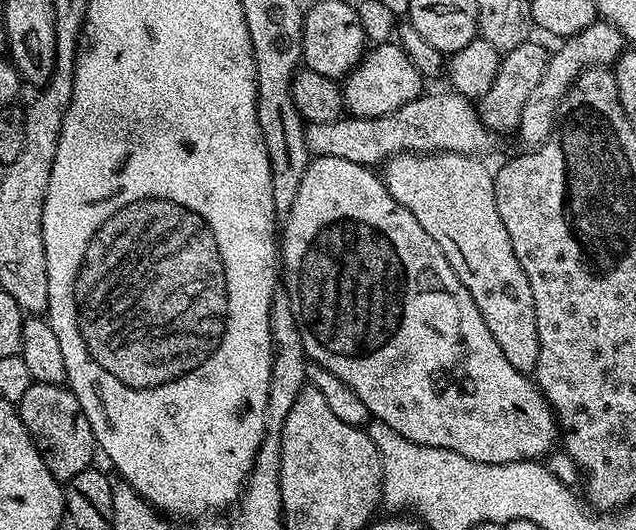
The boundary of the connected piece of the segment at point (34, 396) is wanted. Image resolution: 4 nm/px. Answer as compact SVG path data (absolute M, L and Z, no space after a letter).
M35 381L28 387L28 391L24 391L16 408L48 471L58 482L70 481L72 475L80 475L80 471L95 464L96 446L92 427L80 407L80 399L76 399L76 395L65 384Z

